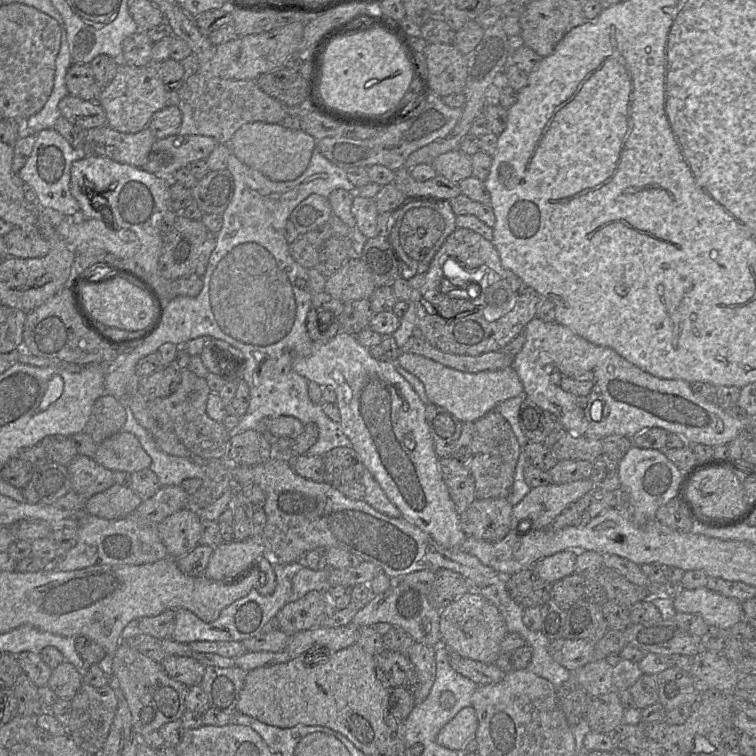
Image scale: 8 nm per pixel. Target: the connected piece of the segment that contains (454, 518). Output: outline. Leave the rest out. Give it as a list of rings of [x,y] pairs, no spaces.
[[[340,331],[324,344],[315,344],[309,356],[294,357],[292,369],[309,382],[332,388],[340,412],[343,433],[352,444],[363,466],[371,473],[388,499],[399,509],[401,516],[429,534],[444,547],[460,549],[466,539],[461,528],[459,514],[450,498],[442,478],[439,458],[435,453],[433,439],[426,422],[426,405],[412,386],[396,370],[396,362],[375,360],[369,349],[362,346],[356,336]]]

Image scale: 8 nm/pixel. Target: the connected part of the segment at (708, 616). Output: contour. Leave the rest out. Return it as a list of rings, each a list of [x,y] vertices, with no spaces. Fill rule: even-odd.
[[[707,587],[682,589],[672,599],[677,612],[696,614],[707,626],[730,630],[743,620],[742,603],[735,598],[723,596]]]

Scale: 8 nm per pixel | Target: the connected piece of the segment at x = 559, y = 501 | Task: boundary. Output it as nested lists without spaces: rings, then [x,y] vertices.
[[[591,479],[562,484],[549,483],[531,488],[512,508],[511,530],[516,532],[518,521],[523,518],[532,519],[532,530],[549,528],[566,507],[593,488],[594,483]]]

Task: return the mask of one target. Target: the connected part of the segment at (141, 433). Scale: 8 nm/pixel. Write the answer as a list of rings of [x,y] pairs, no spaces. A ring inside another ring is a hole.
[[[126,406],[126,421],[122,431],[134,434],[151,458],[150,469],[157,475],[162,486],[180,485],[188,478],[205,476],[205,464],[195,463],[191,457],[178,457],[161,451],[149,432],[135,419],[130,407]]]

